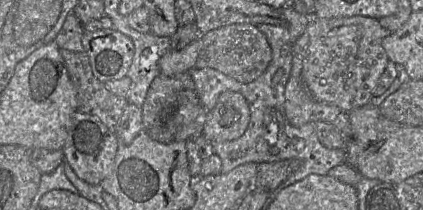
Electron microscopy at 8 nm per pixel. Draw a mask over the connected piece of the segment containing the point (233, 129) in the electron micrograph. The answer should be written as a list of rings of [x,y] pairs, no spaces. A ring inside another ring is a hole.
[[[222,92],[213,109],[204,115],[201,135],[211,143],[235,140],[247,128],[249,115],[249,106],[242,94]]]

